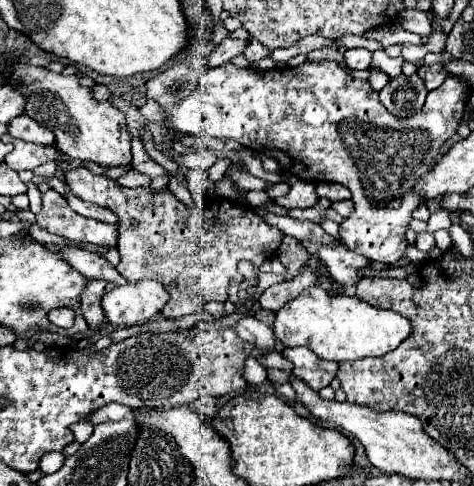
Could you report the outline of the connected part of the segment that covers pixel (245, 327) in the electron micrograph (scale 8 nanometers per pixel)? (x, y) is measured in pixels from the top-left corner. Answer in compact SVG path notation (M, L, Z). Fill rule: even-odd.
M244 316L236 324L236 334L246 340L256 344L262 352L272 352L276 350L276 336L272 326L258 322L254 316Z

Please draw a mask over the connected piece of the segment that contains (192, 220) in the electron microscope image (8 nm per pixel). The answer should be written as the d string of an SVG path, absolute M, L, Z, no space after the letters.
M62 164L64 168L64 176L66 182L70 186L70 190L86 200L92 202L96 206L114 210L114 214L118 216L118 252L120 252L120 264L116 266L116 270L130 282L142 280L142 278L152 278L162 282L162 286L170 292L170 300L166 304L166 308L162 308L162 314L166 318L180 318L180 316L188 316L188 314L196 314L202 310L202 306L210 300L218 300L224 302L228 298L228 288L230 288L230 280L242 280L242 276L236 270L236 264L240 260L248 260L254 266L260 266L266 258L274 256L284 234L278 226L266 224L258 214L254 214L254 210L244 208L238 202L230 202L230 200L212 200L206 206L198 206L198 210L192 212L192 208L188 208L186 204L182 204L180 200L176 200L176 196L164 188L160 192L154 192L150 186L142 186L142 188L124 188L120 186L114 178L102 176L102 174L92 174L88 168L72 168Z

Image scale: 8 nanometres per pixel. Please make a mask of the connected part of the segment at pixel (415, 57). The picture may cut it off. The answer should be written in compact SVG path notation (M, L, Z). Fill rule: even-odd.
M406 44L404 50L402 50L402 58L406 62L412 62L416 64L420 58L426 56L426 46L412 46L412 44Z

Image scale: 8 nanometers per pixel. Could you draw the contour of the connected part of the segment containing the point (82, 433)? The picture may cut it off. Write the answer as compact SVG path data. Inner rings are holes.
M84 419L71 425L70 429L74 434L75 440L82 444L92 435L94 425L89 420Z

